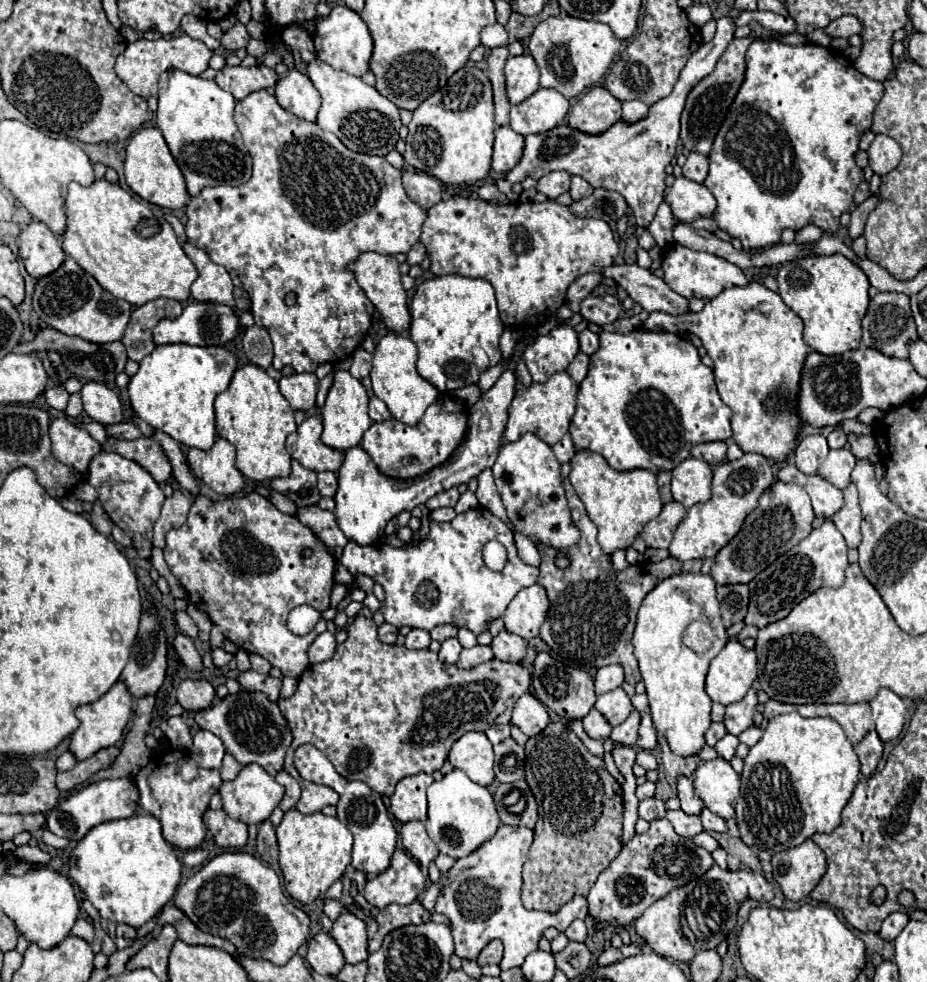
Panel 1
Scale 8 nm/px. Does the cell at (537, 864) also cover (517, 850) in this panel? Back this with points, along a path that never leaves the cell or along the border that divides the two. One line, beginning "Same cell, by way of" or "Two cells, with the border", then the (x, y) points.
Two cells, with the border (533, 830), (533, 843), (531, 849), (529, 850), (527, 861), (524, 863), (524, 868), (522, 871), (523, 889), (521, 898), (523, 901)

